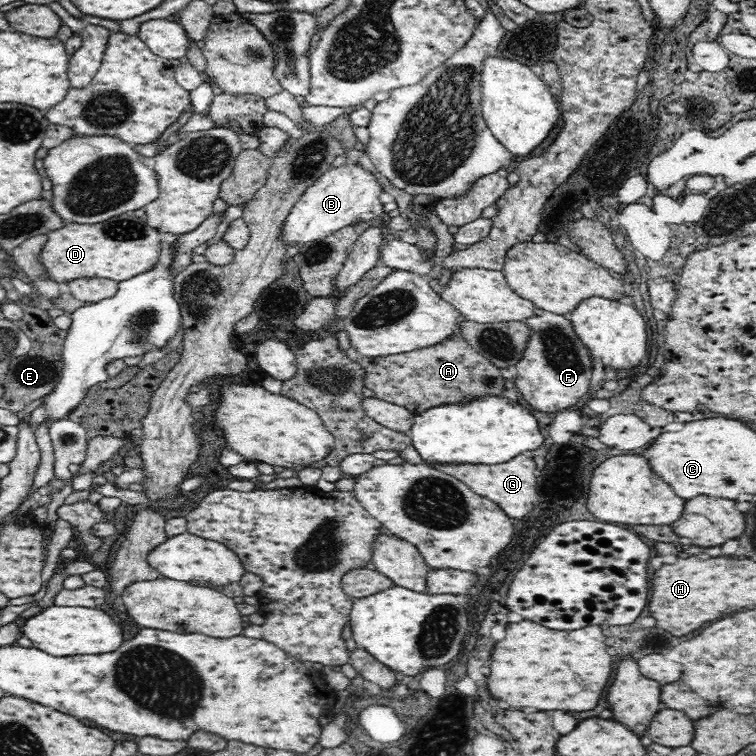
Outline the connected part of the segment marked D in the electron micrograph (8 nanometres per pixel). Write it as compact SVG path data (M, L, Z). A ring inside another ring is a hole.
M125 213L113 219L97 224L65 224L47 234L46 244L41 249L40 262L42 278L53 282L72 282L80 278L100 277L120 281L128 280L137 274L151 269L162 258L161 241L158 231L148 225L147 218Z

